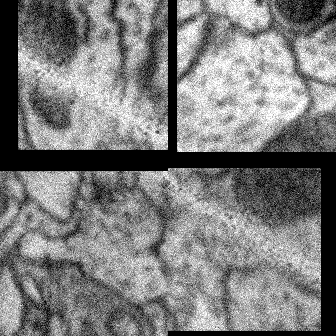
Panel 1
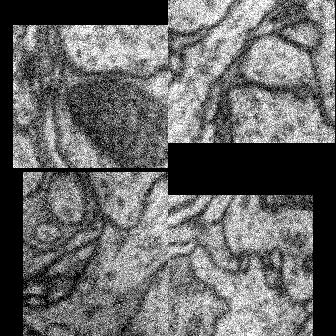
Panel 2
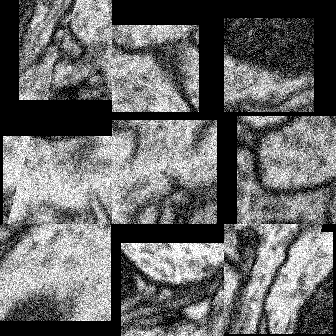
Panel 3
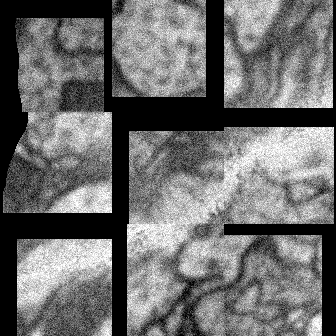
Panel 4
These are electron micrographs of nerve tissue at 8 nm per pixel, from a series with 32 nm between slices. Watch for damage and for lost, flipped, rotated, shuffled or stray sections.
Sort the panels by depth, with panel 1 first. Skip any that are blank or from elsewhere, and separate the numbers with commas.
1, 3, 2, 4

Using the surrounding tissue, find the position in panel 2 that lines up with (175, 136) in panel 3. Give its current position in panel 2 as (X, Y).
(155, 226)

